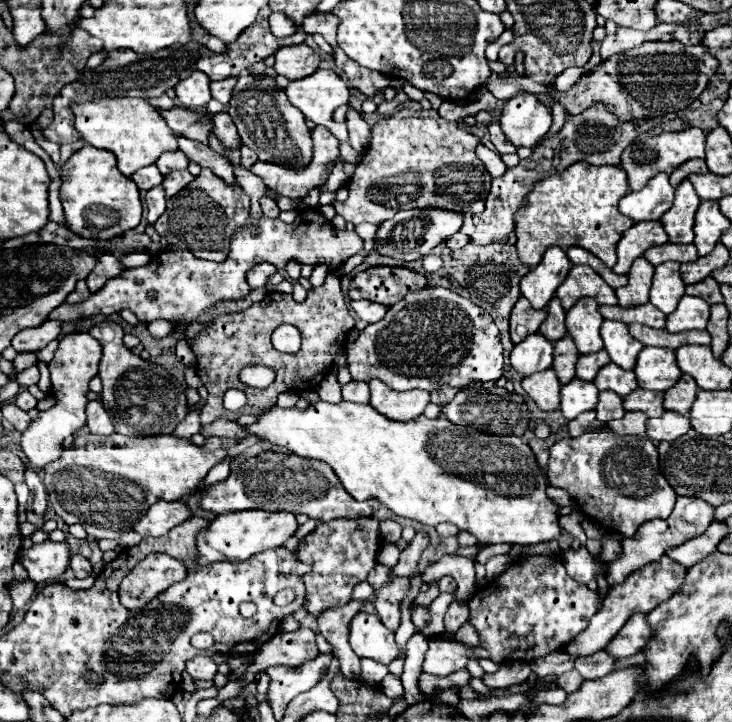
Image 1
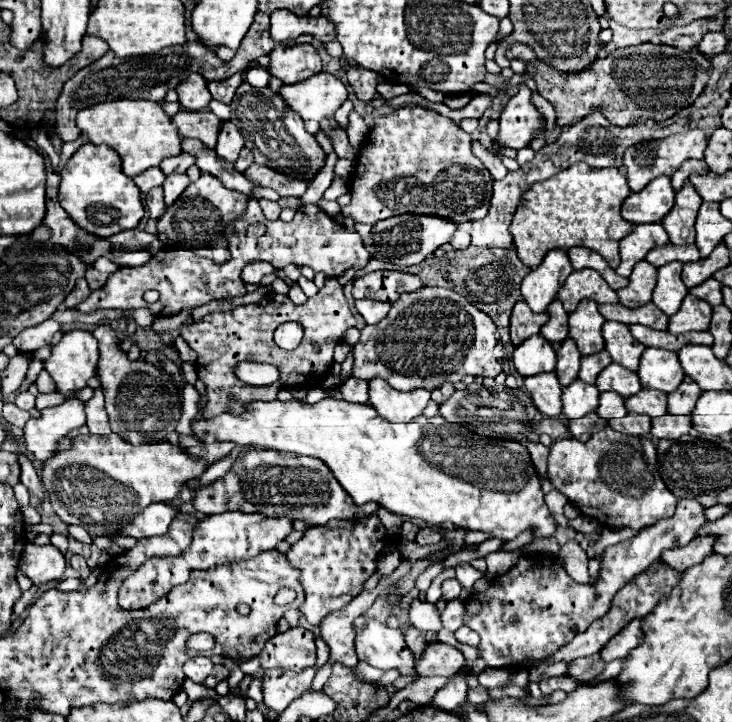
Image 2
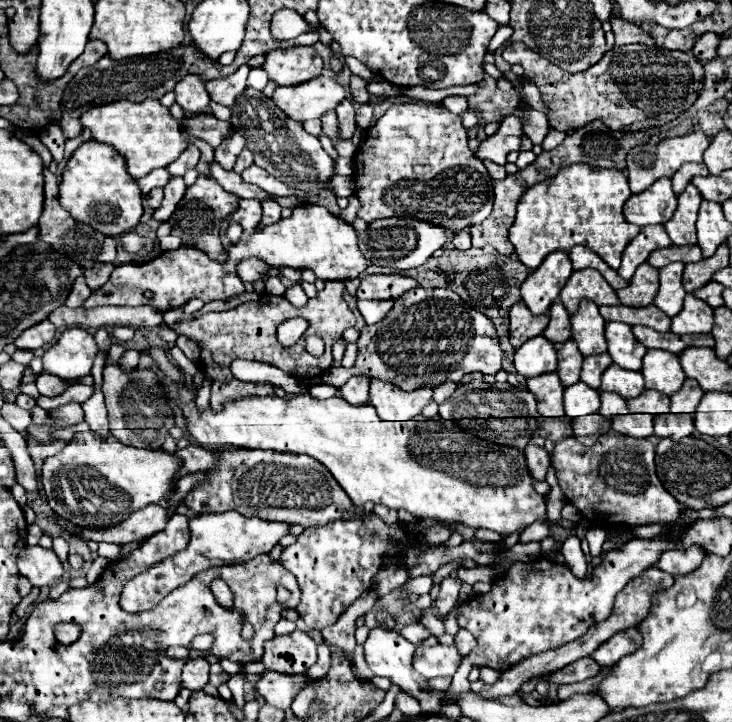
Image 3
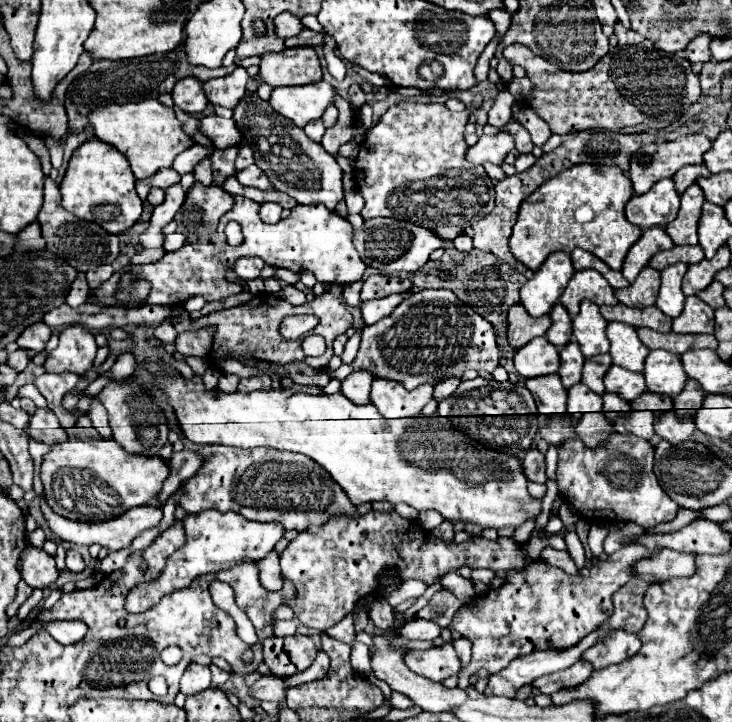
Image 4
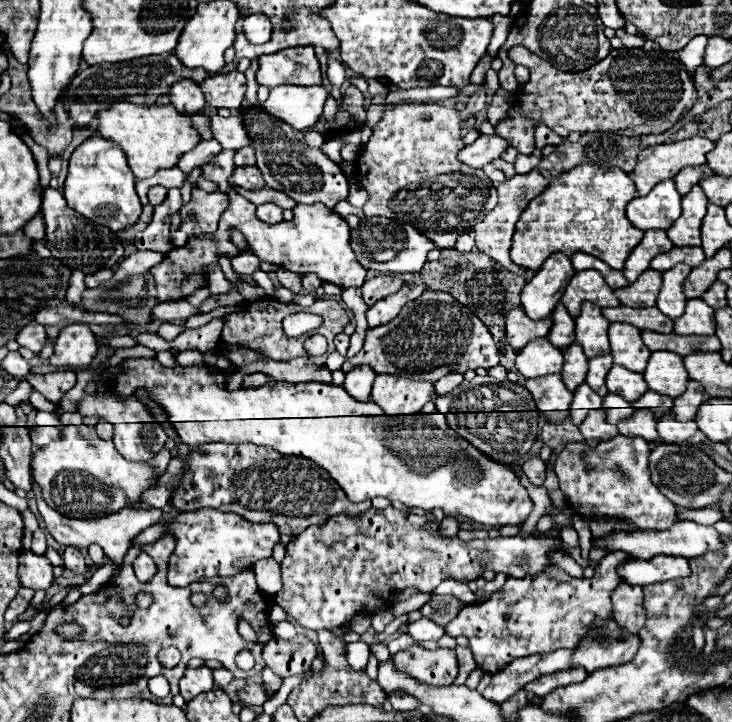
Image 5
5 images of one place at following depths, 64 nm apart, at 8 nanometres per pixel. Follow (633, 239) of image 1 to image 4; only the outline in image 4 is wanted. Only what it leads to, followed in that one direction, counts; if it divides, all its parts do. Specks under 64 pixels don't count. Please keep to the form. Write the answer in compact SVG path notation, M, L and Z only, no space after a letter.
M646 228L642 232L642 236L634 242L634 246L628 250L628 254L624 258L624 266L622 266L622 276L628 282L634 282L640 268L644 268L656 252L668 250L672 246L674 246L674 242L666 236L664 228Z

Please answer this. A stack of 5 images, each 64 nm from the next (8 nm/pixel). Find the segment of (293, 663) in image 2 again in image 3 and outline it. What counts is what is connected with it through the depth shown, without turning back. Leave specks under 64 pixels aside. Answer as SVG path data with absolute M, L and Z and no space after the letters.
M304 630L274 636L268 644L264 644L262 662L266 670L306 672L316 662L316 642Z

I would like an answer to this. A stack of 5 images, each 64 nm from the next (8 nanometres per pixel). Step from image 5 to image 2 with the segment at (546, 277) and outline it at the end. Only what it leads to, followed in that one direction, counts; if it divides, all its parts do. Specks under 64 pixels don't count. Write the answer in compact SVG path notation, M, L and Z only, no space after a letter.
M550 250L542 264L536 266L524 280L522 280L522 296L534 312L544 312L546 306L554 300L560 282L570 276L572 264L564 250Z

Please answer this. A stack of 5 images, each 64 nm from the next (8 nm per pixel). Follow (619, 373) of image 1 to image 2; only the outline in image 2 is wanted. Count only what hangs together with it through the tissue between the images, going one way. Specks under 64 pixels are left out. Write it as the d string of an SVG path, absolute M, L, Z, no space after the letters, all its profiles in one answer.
M616 362L608 364L596 378L596 388L600 392L606 390L614 390L618 392L622 398L628 398L632 394L636 394L642 386L638 382L638 374L630 372L626 368L620 368Z

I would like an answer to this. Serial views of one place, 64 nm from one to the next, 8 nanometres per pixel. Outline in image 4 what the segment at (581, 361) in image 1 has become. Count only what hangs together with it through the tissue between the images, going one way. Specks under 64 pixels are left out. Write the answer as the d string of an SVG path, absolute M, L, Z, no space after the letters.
M600 354L600 356L592 356L584 362L584 370L582 370L582 382L594 390L596 394L604 394L604 384L602 378L606 374L606 370L610 368L612 358L608 354Z

